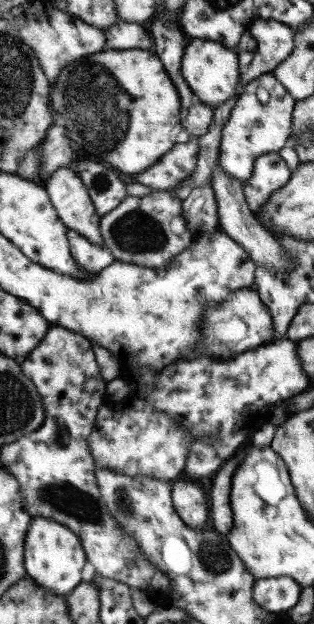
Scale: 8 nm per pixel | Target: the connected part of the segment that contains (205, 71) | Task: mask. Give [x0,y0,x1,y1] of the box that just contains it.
[180,38,239,108]

